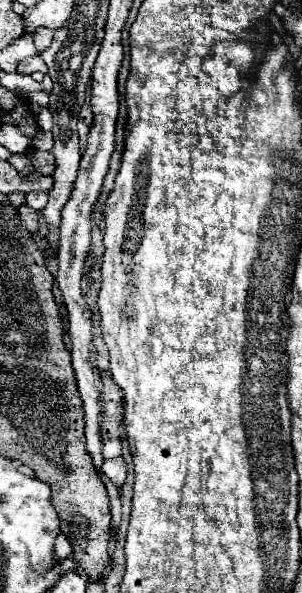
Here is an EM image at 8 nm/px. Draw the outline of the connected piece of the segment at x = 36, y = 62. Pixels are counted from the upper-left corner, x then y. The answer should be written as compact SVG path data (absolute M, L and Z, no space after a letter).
M30 57L25 59L25 63L19 63L17 72L31 75L35 72L47 73L45 61L41 57Z

